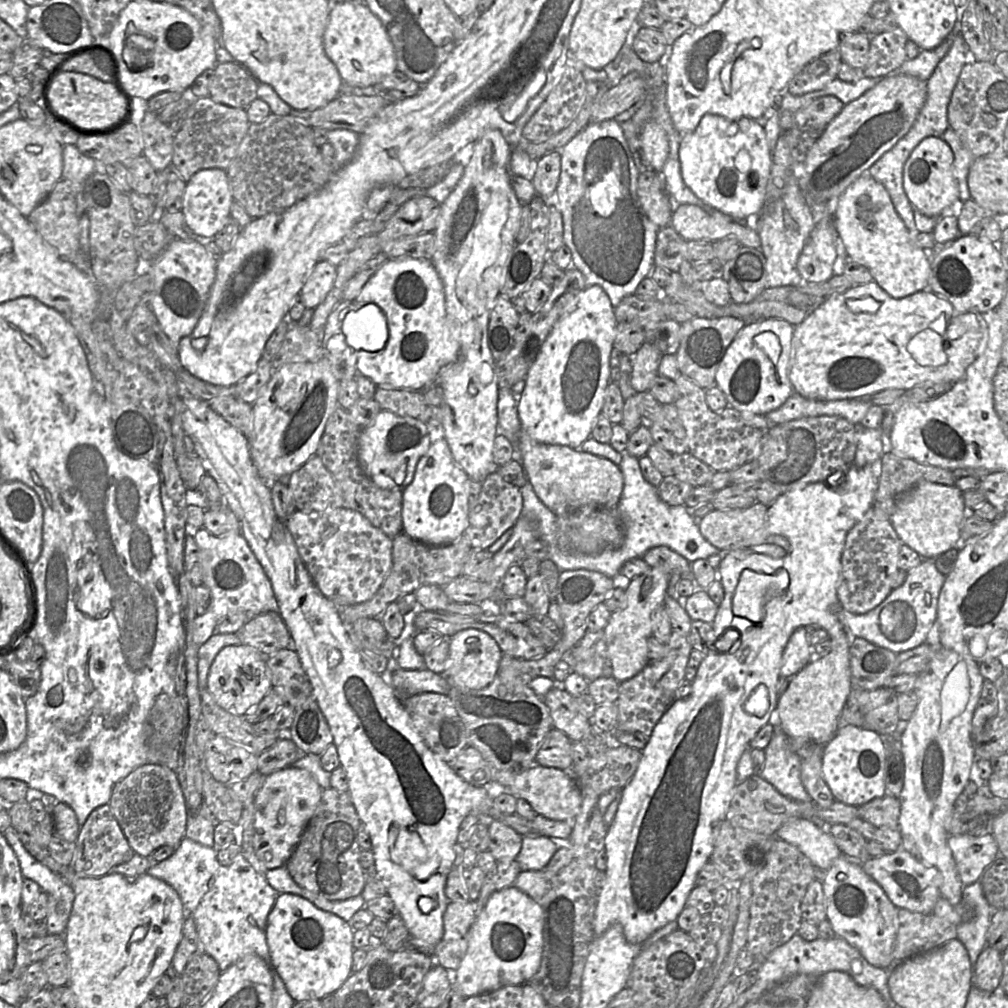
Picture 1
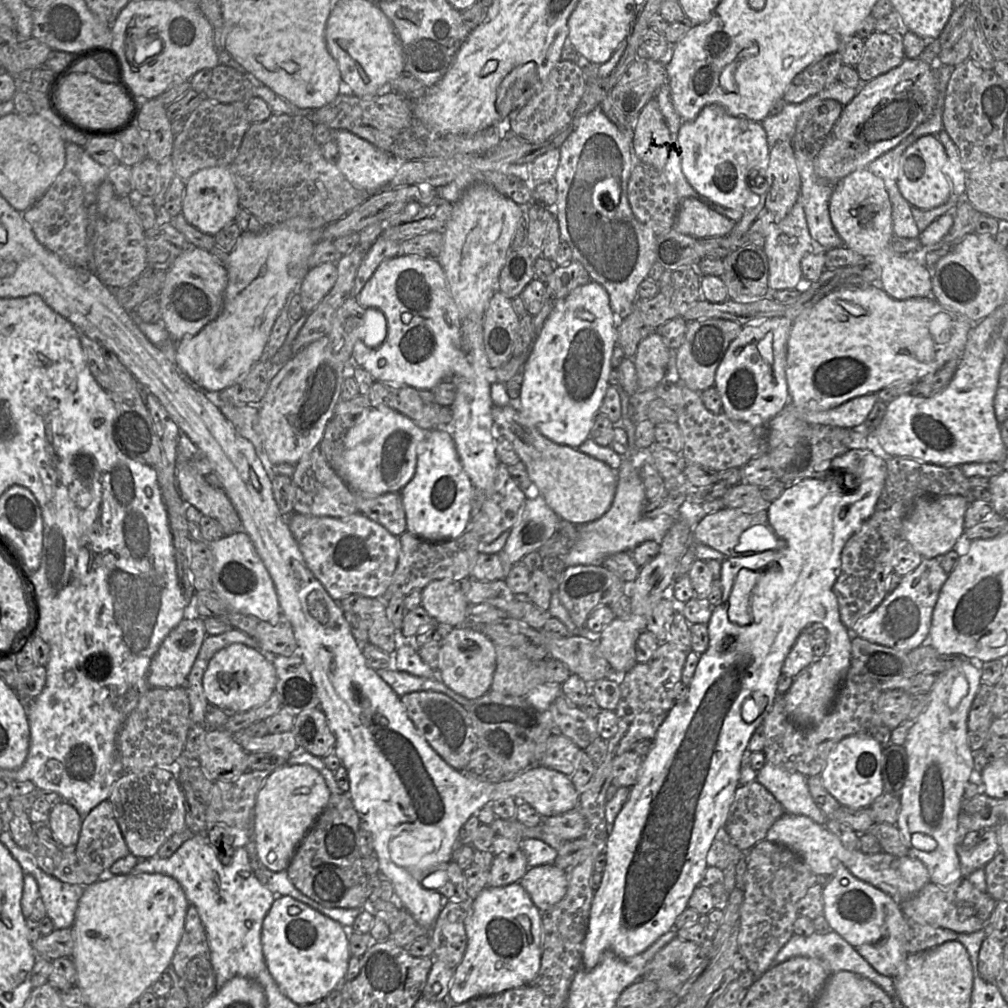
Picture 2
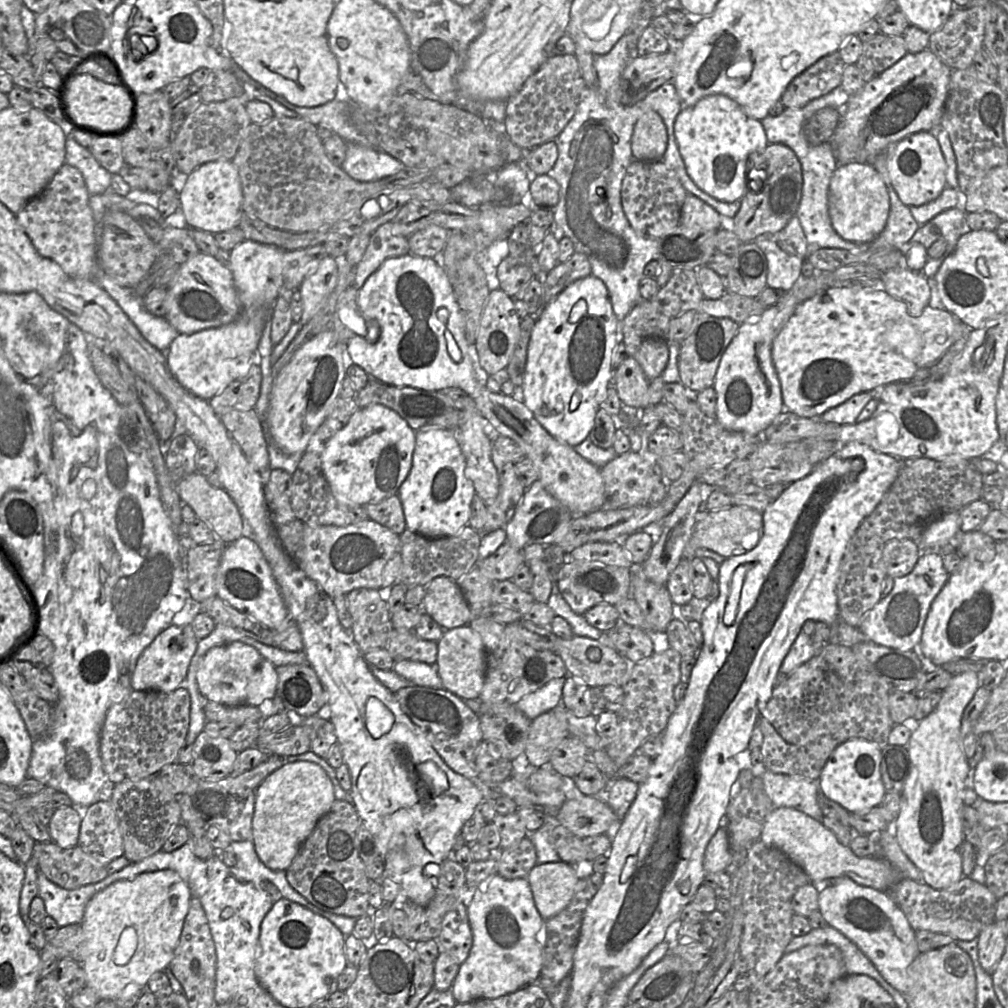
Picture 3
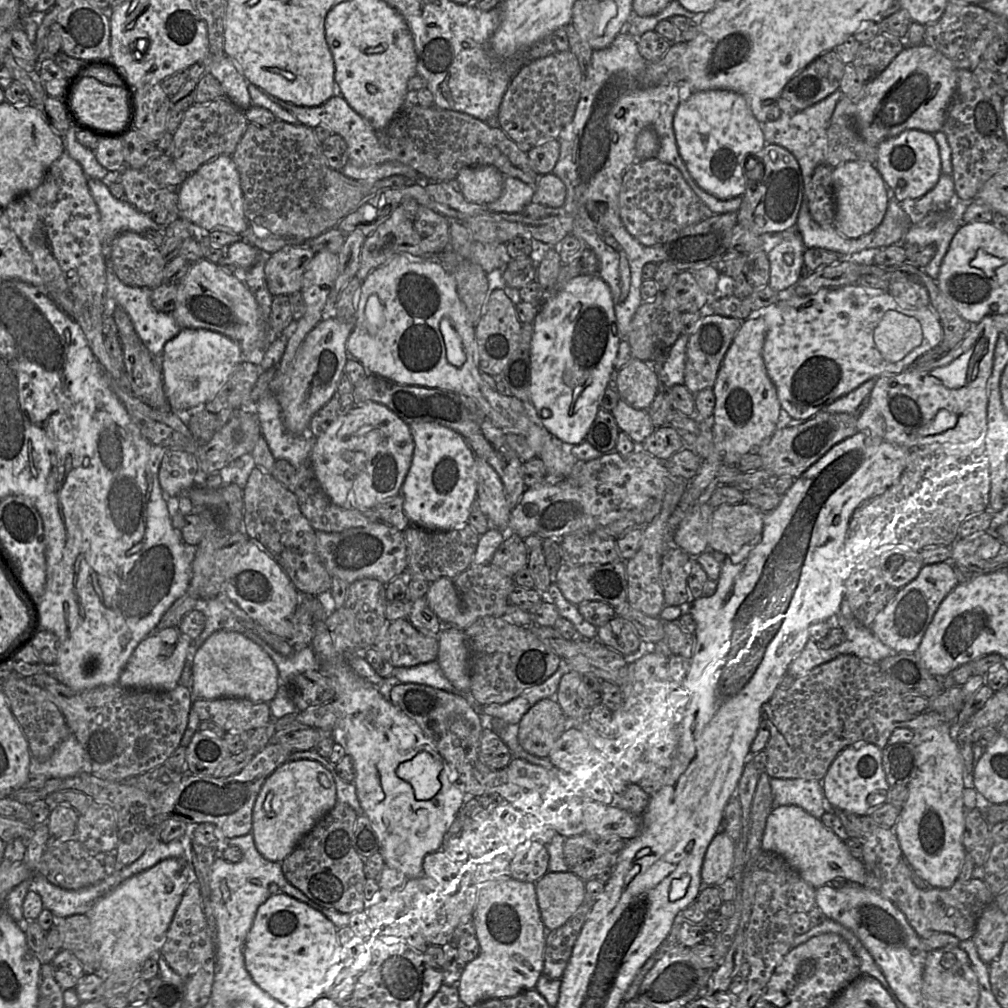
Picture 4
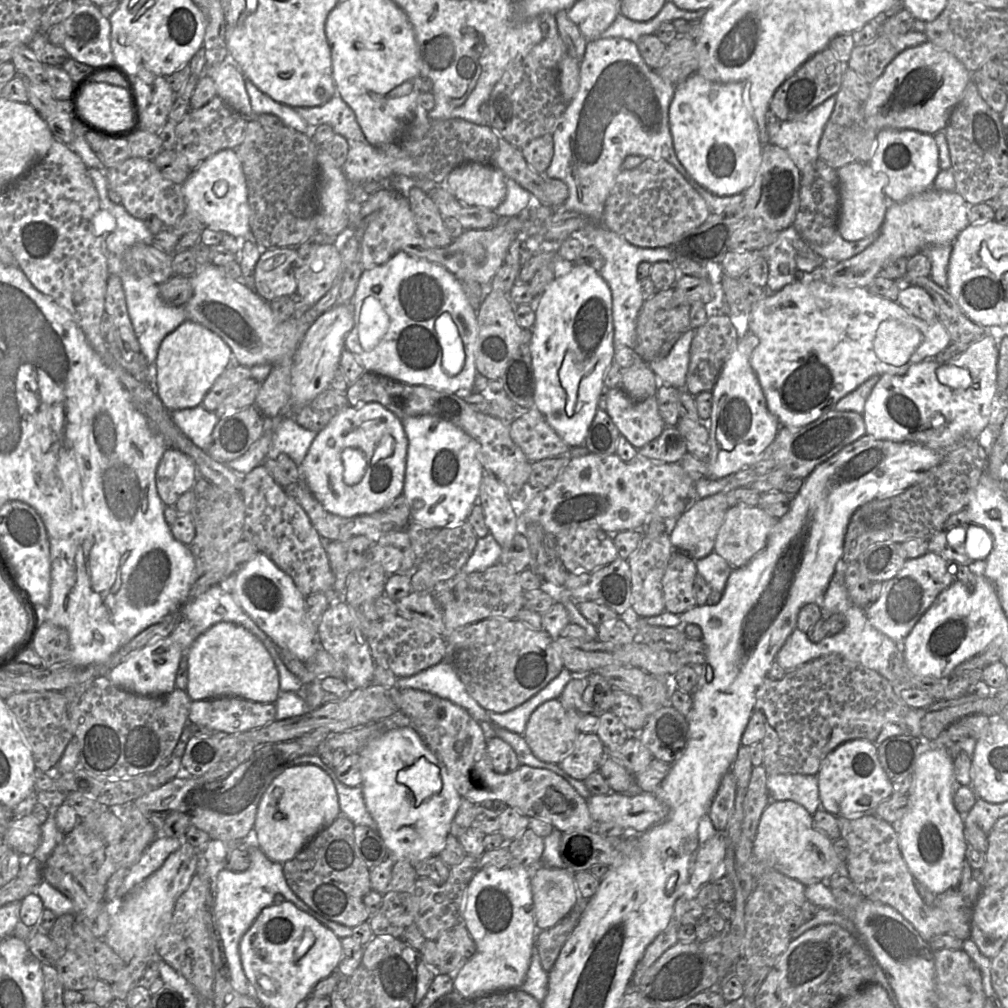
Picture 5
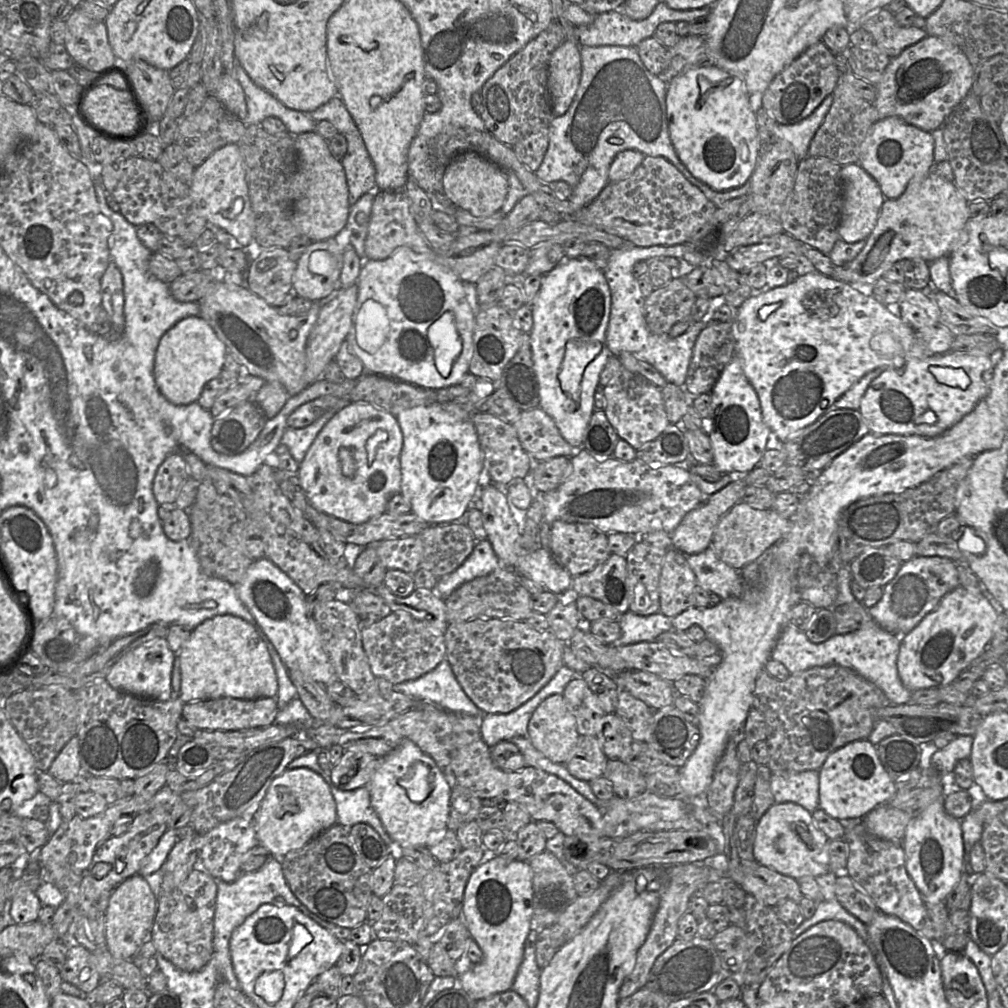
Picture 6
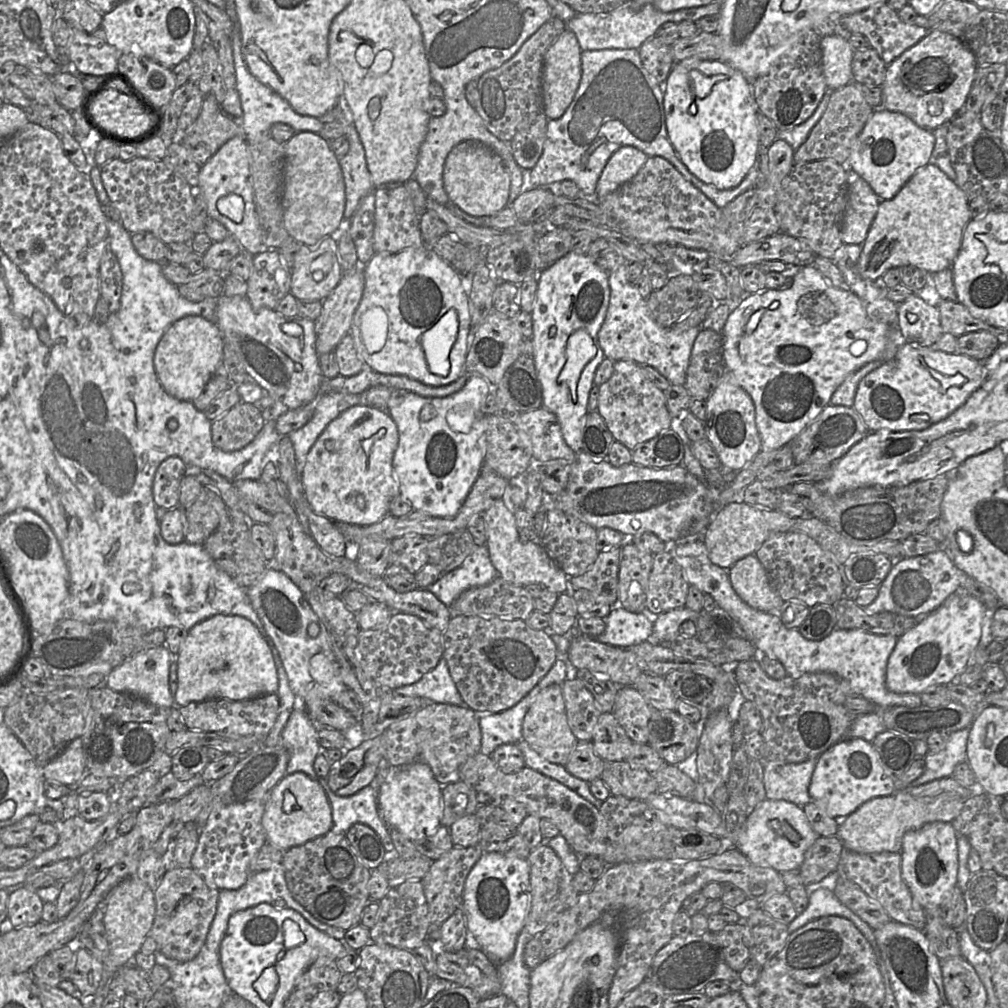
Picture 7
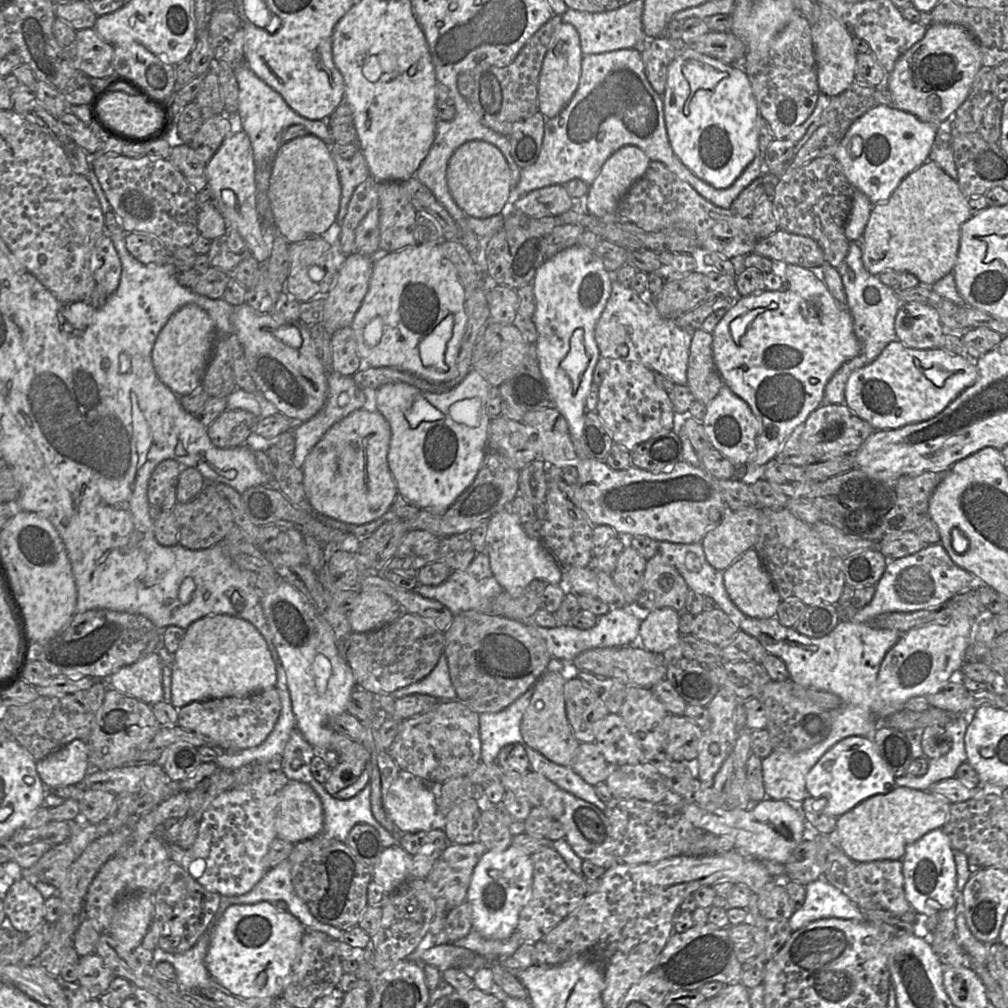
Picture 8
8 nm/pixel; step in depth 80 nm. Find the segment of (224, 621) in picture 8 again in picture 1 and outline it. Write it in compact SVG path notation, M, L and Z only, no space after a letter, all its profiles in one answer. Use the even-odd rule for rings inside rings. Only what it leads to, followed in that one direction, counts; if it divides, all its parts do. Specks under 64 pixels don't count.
M248 645L223 647L214 658L208 671L208 691L221 708L233 715L245 715L264 698L271 688L266 656Z

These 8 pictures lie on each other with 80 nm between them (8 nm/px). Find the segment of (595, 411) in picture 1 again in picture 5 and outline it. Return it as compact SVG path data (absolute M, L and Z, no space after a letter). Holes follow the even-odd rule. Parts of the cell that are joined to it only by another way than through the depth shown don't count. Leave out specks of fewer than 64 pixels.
M574 265L565 275L555 277L540 297L536 298L535 322L531 331L530 353L535 379L534 407L570 448L584 446L598 409L599 396L605 389L605 372L614 361L612 294L609 285L592 267Z

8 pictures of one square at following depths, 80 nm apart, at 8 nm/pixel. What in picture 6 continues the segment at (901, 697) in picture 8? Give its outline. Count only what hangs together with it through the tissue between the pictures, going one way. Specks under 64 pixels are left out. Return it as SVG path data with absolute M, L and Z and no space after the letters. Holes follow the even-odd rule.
M962 586L946 594L934 610L929 612L900 641L897 657L897 670L903 685L910 691L937 688L951 684L959 674L967 669L987 647L993 635L999 609L993 599L984 595L973 595Z

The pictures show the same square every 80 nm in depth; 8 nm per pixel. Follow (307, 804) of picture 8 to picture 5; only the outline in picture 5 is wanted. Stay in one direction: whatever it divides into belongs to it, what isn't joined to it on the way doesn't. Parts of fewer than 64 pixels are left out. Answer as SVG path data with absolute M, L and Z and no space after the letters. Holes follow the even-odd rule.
M314 765L288 767L272 780L259 802L253 827L254 841L268 859L284 864L339 815L335 785L323 770Z

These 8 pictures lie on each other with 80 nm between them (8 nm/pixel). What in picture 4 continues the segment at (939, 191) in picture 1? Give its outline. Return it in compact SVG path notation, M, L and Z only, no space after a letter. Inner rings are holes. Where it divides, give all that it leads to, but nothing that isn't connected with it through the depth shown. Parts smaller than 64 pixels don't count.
M907 130L881 142L875 166L901 203L925 196L936 186L942 174L940 150L934 135L918 130Z

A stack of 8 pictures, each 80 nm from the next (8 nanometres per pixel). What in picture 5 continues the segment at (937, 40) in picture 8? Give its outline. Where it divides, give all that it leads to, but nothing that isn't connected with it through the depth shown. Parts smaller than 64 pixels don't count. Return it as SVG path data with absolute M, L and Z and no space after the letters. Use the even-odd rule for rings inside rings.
M927 41L900 52L885 68L883 74L870 85L871 92L864 104L865 119L877 132L884 129L914 130L935 135L945 131L950 116L960 103L972 73L953 54Z

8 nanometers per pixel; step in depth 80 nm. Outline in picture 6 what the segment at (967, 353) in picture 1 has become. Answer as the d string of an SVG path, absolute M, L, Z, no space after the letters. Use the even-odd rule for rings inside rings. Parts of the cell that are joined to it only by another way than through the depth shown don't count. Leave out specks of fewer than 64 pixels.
M818 271L800 275L794 282L783 286L768 288L765 285L765 287L755 291L755 293L738 308L736 319L731 323L731 332L734 339L734 357L740 359L744 374L758 395L763 421L771 430L766 445L767 449L782 449L783 442L831 410L834 402L867 373L879 367L900 369L911 358L926 358L949 353L955 339L953 335L940 325L930 330L914 331L900 316L893 314L874 296L865 295L855 289L850 283L836 280Z

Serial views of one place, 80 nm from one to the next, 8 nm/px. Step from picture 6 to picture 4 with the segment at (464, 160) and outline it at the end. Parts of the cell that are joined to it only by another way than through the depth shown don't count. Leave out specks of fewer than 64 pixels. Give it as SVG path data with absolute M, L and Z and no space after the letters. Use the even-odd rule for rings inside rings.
M492 166L463 168L454 183L464 198L475 204L488 204L502 194L504 176Z

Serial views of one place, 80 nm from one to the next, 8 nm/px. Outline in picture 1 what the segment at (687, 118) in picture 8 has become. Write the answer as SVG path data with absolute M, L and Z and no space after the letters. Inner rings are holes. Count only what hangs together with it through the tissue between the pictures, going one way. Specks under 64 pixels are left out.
M703 115L693 131L682 135L679 160L685 184L711 207L734 219L758 215L762 211L772 154L765 129L755 119Z

